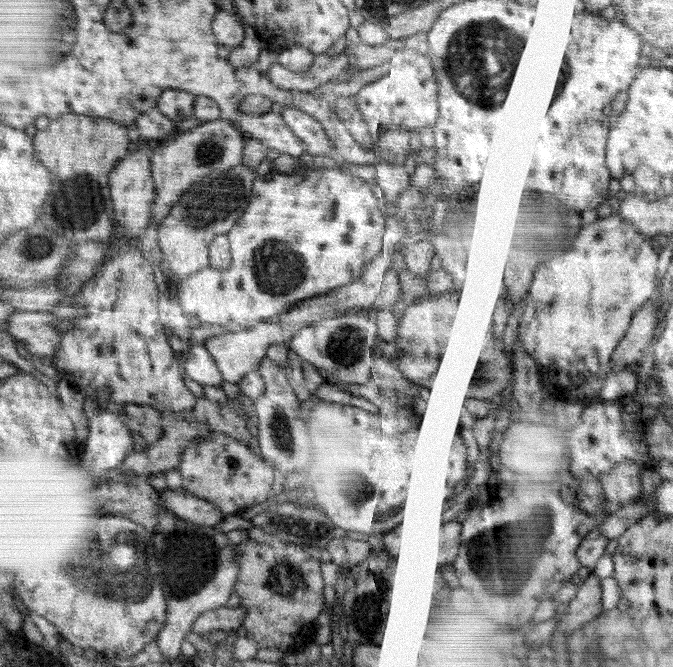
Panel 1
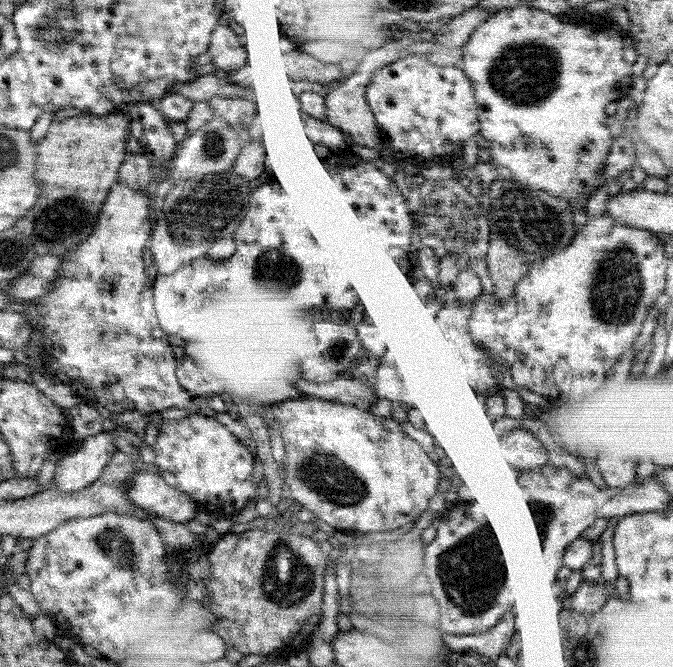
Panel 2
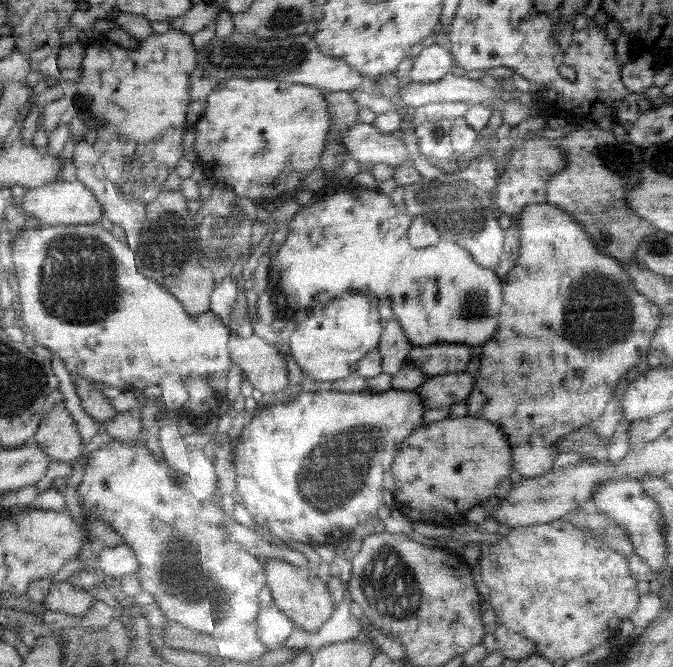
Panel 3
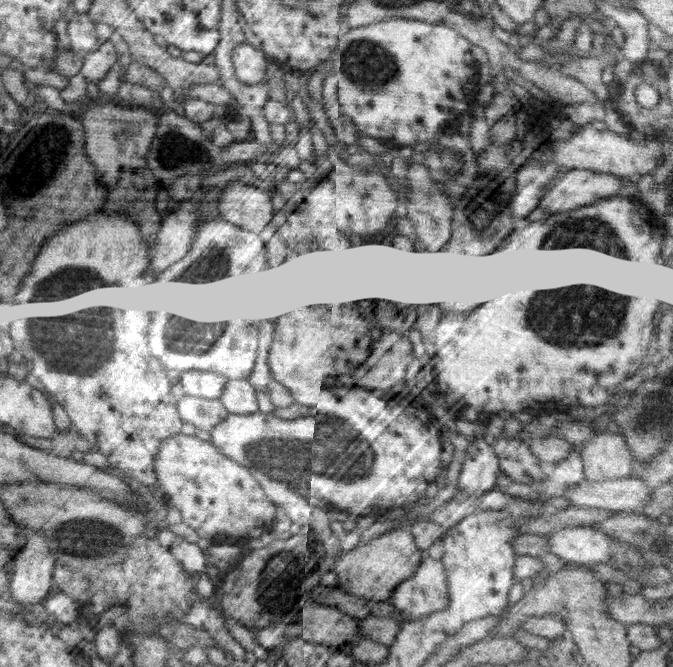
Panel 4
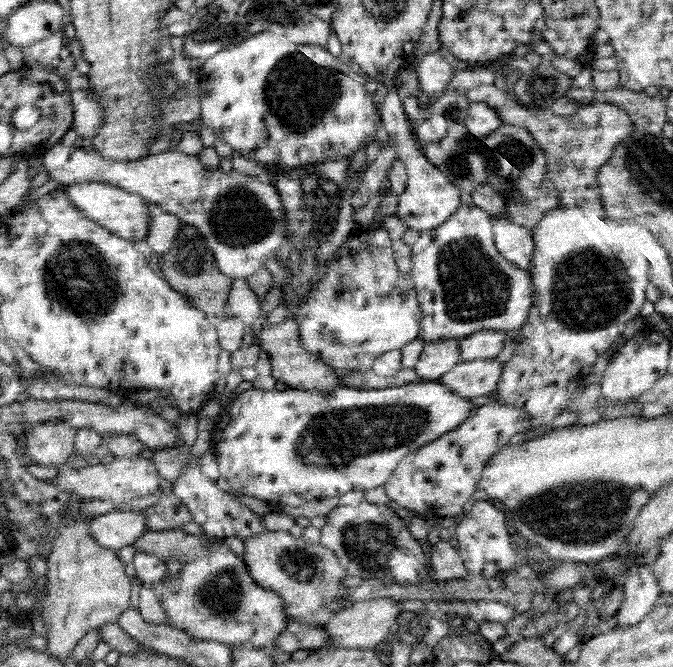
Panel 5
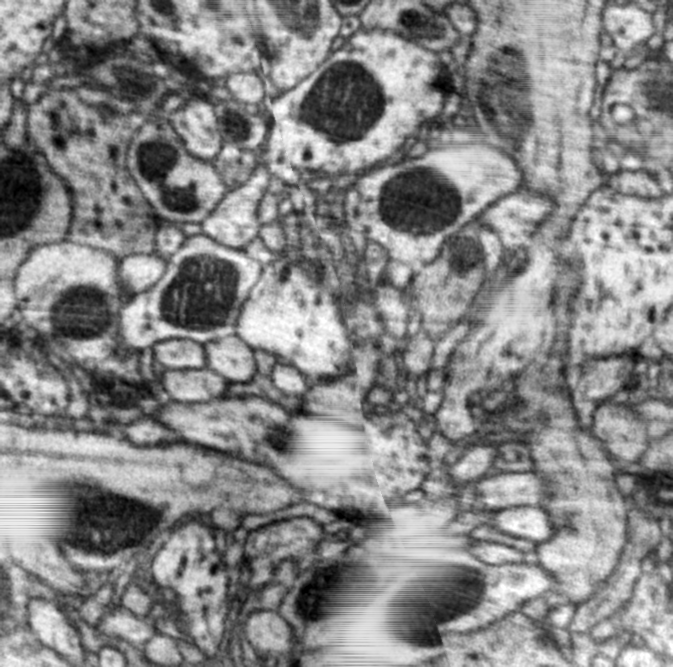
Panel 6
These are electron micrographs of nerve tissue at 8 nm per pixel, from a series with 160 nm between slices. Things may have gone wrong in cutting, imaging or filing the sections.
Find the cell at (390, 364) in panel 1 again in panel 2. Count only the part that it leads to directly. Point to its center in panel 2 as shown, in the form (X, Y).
(351, 392)

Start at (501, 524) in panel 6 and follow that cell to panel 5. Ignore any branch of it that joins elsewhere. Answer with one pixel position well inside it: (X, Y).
(118, 530)

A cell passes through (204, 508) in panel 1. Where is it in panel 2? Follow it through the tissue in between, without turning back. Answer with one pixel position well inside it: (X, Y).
(148, 491)

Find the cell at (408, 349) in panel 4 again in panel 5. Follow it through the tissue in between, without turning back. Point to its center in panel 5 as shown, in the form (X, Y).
(292, 364)

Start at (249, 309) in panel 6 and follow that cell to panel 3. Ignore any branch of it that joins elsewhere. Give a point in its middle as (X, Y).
(328, 345)

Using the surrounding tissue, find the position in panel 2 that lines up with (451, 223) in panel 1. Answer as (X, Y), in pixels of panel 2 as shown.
(485, 230)

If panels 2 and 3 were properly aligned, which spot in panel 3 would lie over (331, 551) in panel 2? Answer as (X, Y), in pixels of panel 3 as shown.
(343, 565)

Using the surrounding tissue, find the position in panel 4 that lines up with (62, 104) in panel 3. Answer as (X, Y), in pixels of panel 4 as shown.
(606, 102)

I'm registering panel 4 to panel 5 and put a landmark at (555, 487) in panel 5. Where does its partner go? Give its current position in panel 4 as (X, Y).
(108, 517)

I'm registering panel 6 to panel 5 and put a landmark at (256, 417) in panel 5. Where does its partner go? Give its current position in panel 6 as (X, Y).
(393, 438)

